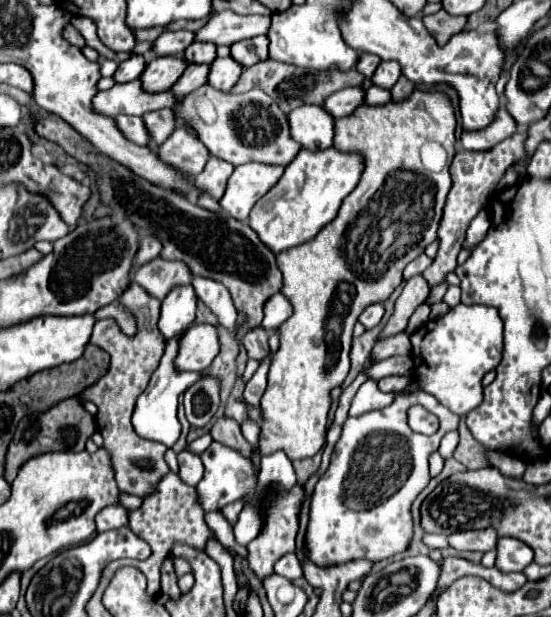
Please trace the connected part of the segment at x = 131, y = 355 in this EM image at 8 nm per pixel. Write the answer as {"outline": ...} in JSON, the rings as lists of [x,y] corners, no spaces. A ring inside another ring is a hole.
{"outline":[[[135,281],[129,283],[129,287],[121,293],[117,303],[133,313],[133,317],[137,321],[137,333],[131,337],[125,335],[115,319],[101,319],[95,323],[90,341],[111,355],[111,367],[103,377],[99,377],[99,381],[85,387],[79,393],[79,397],[81,397],[81,401],[93,401],[99,409],[97,417],[95,417],[97,431],[103,435],[103,439],[105,439],[103,447],[109,451],[109,457],[113,459],[113,471],[115,471],[115,481],[117,481],[119,489],[125,493],[137,495],[137,497],[145,497],[153,491],[153,485],[169,471],[167,463],[163,459],[163,453],[167,447],[161,443],[155,443],[155,441],[141,439],[133,431],[133,425],[131,425],[131,413],[133,413],[137,395],[141,395],[145,391],[145,385],[149,383],[149,377],[157,369],[157,365],[163,357],[163,349],[165,349],[165,339],[157,329],[161,303],[155,301]],[[137,461],[149,461],[149,465],[139,467]]]}

